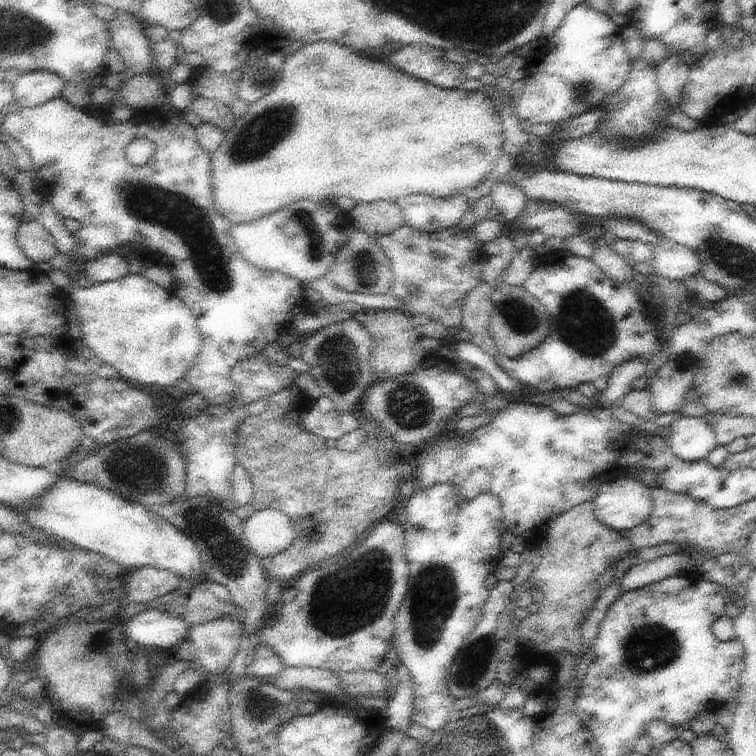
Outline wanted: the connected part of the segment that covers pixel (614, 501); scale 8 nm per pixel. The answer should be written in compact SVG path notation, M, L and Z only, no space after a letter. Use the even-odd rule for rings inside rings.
M622 476L602 483L593 508L596 518L612 530L632 530L653 511L651 488L640 479Z

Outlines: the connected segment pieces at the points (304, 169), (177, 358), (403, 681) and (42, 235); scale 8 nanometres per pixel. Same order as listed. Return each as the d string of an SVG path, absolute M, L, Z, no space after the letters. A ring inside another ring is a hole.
M320 40L318 42L305 44L302 48L295 51L292 56L288 56L284 59L284 68L279 72L279 80L275 81L274 88L272 92L266 94L262 98L256 100L256 102L251 103L248 107L248 112L244 114L244 116L240 116L238 119L235 119L234 126L230 128L225 133L224 140L222 144L212 152L211 161L212 161L212 194L214 194L214 204L216 204L216 208L218 208L218 212L224 216L226 220L229 220L234 224L244 224L245 222L252 222L252 220L256 220L258 216L268 216L268 214L272 214L272 212L278 212L278 208L280 206L290 206L290 204L294 204L300 202L301 200L311 200L312 202L324 202L324 201L334 201L339 196L346 196L347 198L354 198L356 202L374 202L377 200L391 200L396 201L398 198L402 198L404 196L408 196L410 194L423 194L428 196L442 196L442 198L448 198L448 196L454 196L454 194L463 194L465 188L474 188L478 184L486 181L486 176L492 172L492 170L497 170L496 162L500 160L500 157L505 154L504 152L504 133L502 126L502 119L500 118L500 112L494 106L491 98L488 94L483 91L468 91L464 88L455 88L455 89L447 89L442 88L440 86L436 86L436 84L432 84L431 82L426 82L426 80L420 80L420 78L416 78L416 76L410 76L408 72L402 72L402 70L398 70L395 66L392 66L390 62L387 62L386 59L380 60L372 60L372 58L380 58L373 57L371 55L367 55L362 51L354 50L354 48L350 48L350 46L342 46L342 44L336 44L334 40L332 42L324 42L324 40Z
M128 273L122 278L93 284L89 288L74 284L69 296L82 330L84 344L100 360L114 367L122 378L136 380L139 384L145 385L175 386L194 366L202 346L202 336L200 336L196 318L186 304L176 298L173 291L164 290L143 274Z
M400 663L397 671L399 684L395 688L394 698L380 714L381 720L385 722L386 727L395 727L405 737L408 737L408 730L413 725L411 719L413 711L413 680L410 671L404 664Z
M39 221L22 223L18 229L18 244L22 252L35 263L49 262L60 254L56 240Z

